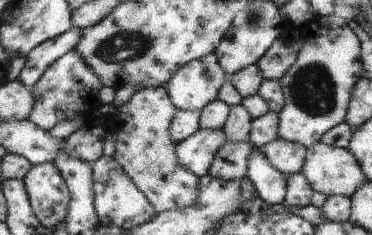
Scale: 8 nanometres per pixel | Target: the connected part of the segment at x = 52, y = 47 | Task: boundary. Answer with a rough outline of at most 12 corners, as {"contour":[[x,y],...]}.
{"contour":[[82,28],[42,43],[18,79],[29,88],[64,55],[76,50]]}

